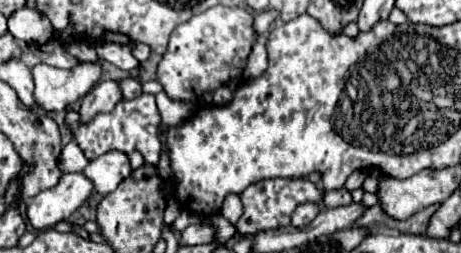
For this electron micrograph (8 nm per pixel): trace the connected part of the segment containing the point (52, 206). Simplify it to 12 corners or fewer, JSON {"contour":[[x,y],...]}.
{"contour":[[63,174],[29,204],[41,232],[67,220],[93,192],[83,174]]}

